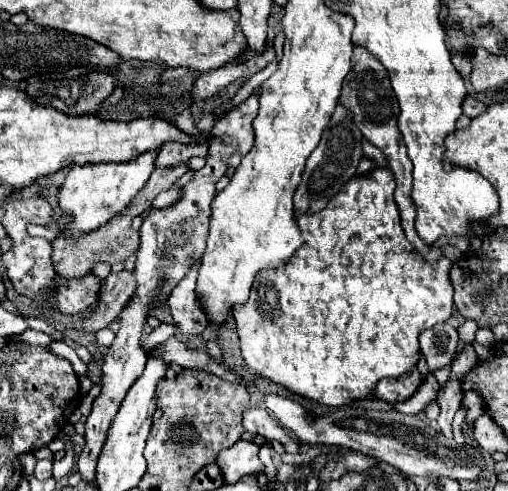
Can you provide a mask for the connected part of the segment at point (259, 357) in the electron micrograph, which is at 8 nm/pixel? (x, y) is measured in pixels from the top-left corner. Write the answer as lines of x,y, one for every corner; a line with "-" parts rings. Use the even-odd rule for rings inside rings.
377,167
375,171
369,171
369,175
353,175
349,179
349,183
341,187
339,195
335,195
335,199
331,199
331,203
327,203
327,207
323,211
319,211
315,215
299,213
299,229
301,229
305,243
295,251
295,255
283,267
277,267
271,271
261,271
259,279
255,279
255,283
251,287
251,295
249,295
247,303
243,303
243,307
235,307
235,311
233,311
243,359
255,373
269,377
271,381
285,385
289,391
303,395
311,401
317,401
321,405
343,407
343,405
349,405
351,401
367,397
371,393
371,389
375,387
375,383
379,383
379,379
399,377
403,373
409,373
417,365
419,333
423,329
431,329
435,323
447,321
453,311
451,309
453,307
453,287
449,281
451,261
447,257
439,257
439,261
427,263
417,253
417,249
405,239
401,221
399,221
399,209
397,209
397,203
393,201
393,191
395,191
393,173
387,167

